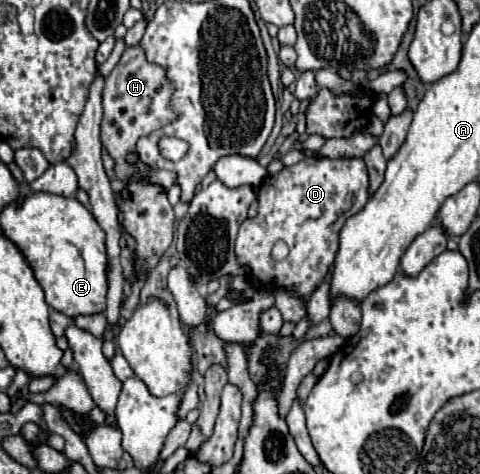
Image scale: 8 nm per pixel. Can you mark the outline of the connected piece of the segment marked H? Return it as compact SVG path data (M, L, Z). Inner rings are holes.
M140 46L126 48L116 68L106 76L106 84L102 90L104 118L102 118L100 138L116 162L114 170L118 178L128 180L132 174L132 166L126 164L124 156L134 150L136 140L174 120L174 114L168 106L170 96L172 96L172 86L166 82L164 70L154 64L148 64Z

